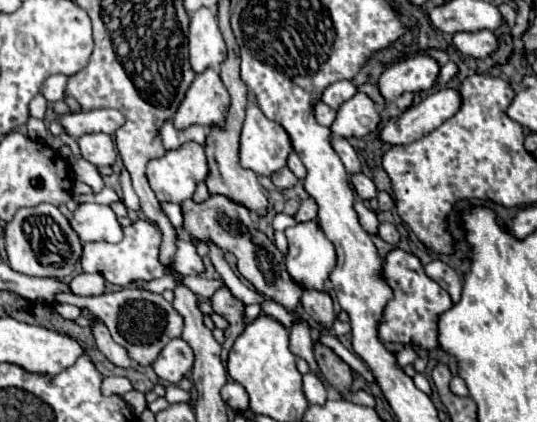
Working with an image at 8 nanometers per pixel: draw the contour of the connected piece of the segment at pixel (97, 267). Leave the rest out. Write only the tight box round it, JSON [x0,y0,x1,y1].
[80,219,168,287]

